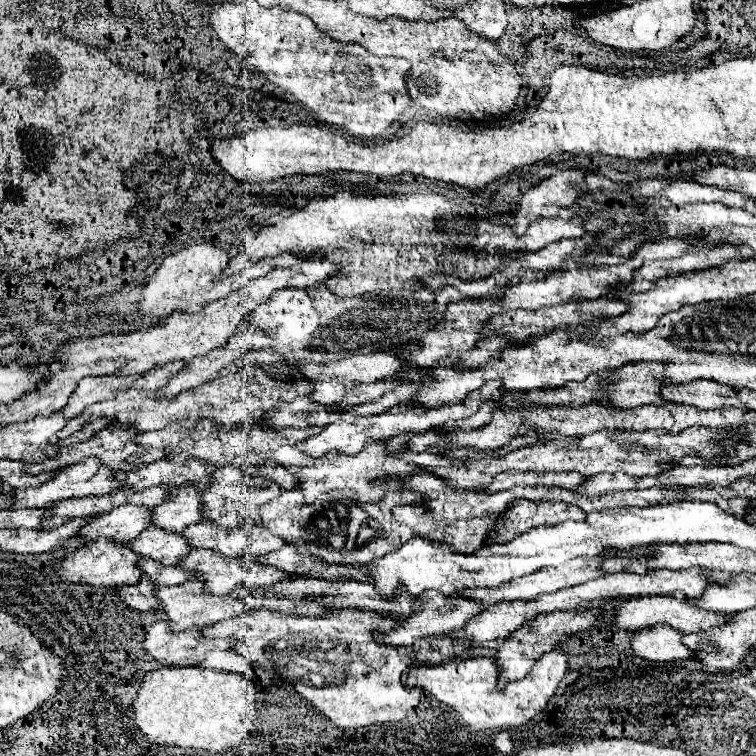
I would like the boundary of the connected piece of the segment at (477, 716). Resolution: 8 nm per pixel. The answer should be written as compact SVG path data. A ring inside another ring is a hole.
M552 650L544 654L532 670L516 682L506 682L504 690L500 684L500 668L496 666L494 656L478 656L478 658L466 658L460 662L448 662L448 664L436 664L436 666L412 666L410 678L412 686L420 686L428 690L432 696L436 696L440 702L454 708L466 726L470 726L474 732L500 732L509 731L528 720L532 720L538 712L544 710L548 700L554 696L560 680L564 678L568 670L568 652Z

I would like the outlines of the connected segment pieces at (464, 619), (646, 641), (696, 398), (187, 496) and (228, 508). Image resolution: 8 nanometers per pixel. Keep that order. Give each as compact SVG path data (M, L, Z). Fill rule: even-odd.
M432 590L424 592L424 604L404 622L404 626L388 632L384 638L376 636L376 642L384 642L390 646L408 646L414 644L418 638L424 636L444 636L456 630L462 630L462 626L466 626L472 618L476 618L476 614L484 612L486 606L480 606L480 602L468 602L468 598L452 598L452 596L442 596L442 594L434 594Z
M654 626L652 630L640 630L634 640L632 640L634 654L646 660L654 662L668 662L668 660L682 660L682 658L692 658L692 650L682 644L682 634L680 630L672 630L670 626Z
M694 380L688 384L666 384L662 386L662 398L676 404L690 404L700 410L742 406L732 386L718 384L712 380Z
M192 484L172 488L172 498L152 510L152 524L172 532L184 532L184 526L200 520L200 492Z
M230 464L224 468L214 470L214 484L210 488L202 490L202 502L204 502L204 516L214 520L216 524L224 528L234 528L238 526L238 518L242 512L246 512L252 518L252 508L260 508L266 504L270 498L276 498L278 492L282 490L276 482L272 480L262 480L260 476L248 478L238 466Z

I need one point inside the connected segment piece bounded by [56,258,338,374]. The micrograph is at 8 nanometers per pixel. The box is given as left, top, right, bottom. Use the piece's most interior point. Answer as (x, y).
(182, 337)

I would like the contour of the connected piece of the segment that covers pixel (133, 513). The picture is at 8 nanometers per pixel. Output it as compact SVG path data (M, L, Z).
M118 506L94 518L78 534L88 540L104 536L114 542L128 542L128 538L136 538L140 530L148 528L148 510L146 506Z

